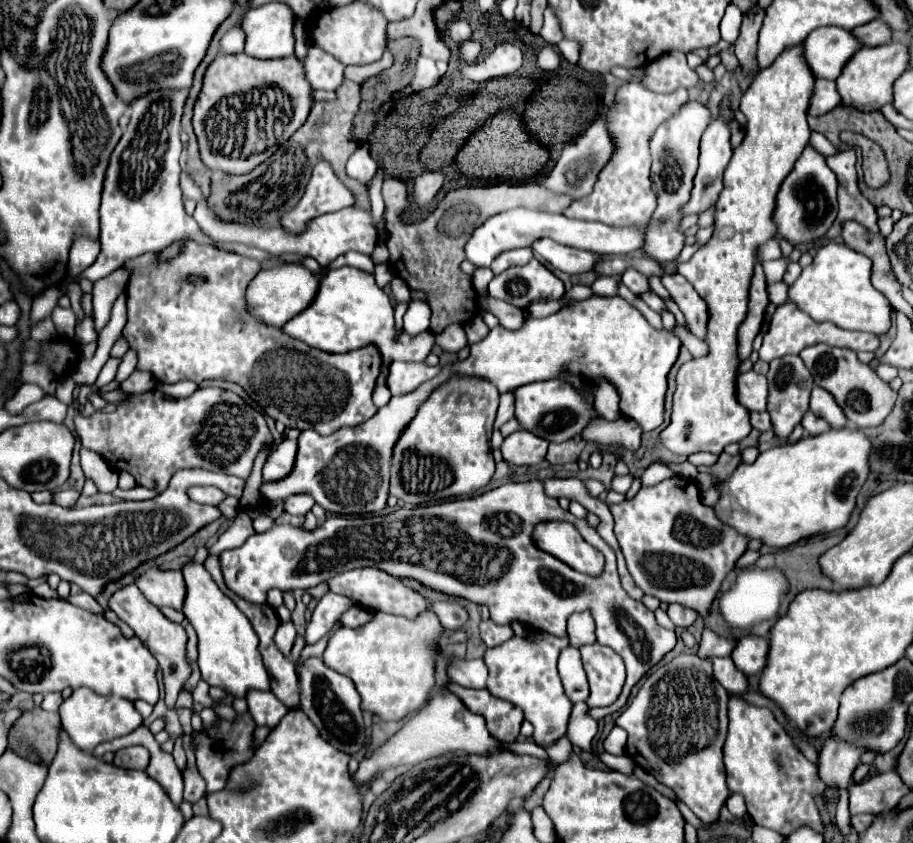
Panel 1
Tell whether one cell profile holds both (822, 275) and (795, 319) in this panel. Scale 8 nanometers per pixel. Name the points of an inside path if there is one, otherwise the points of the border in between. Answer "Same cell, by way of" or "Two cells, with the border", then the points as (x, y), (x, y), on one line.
Two cells, with the border (789, 300), (816, 321), (832, 322), (844, 329), (873, 333), (879, 336)

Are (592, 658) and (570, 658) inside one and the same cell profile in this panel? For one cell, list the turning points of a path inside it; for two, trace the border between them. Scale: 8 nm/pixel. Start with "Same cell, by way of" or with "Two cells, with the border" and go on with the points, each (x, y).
Two cells, with the border (579, 648), (582, 657), (583, 667), (589, 683), (589, 697), (586, 699), (586, 702)

